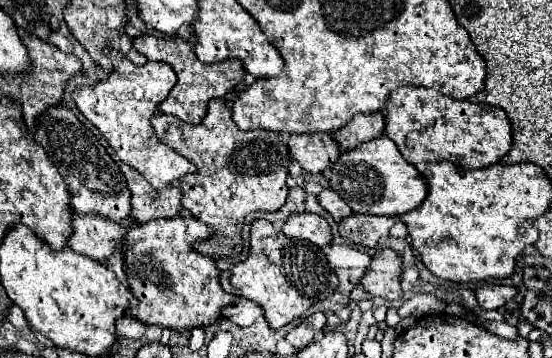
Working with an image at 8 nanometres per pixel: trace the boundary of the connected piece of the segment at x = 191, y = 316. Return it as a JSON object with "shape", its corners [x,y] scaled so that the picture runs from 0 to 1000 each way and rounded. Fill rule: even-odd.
{"shape":[[[279,612],[228,640],[221,712],[236,813],[250,835],[250,852],[232,869],[232,880],[257,902],[315,925],[344,925],[359,908],[370,913],[395,897],[402,885],[399,863],[420,852],[424,824],[399,802],[399,757],[391,751],[388,723],[348,696],[351,673],[377,668],[380,656],[384,640],[359,612]],[[297,617],[308,617],[312,634],[301,634]]]}

